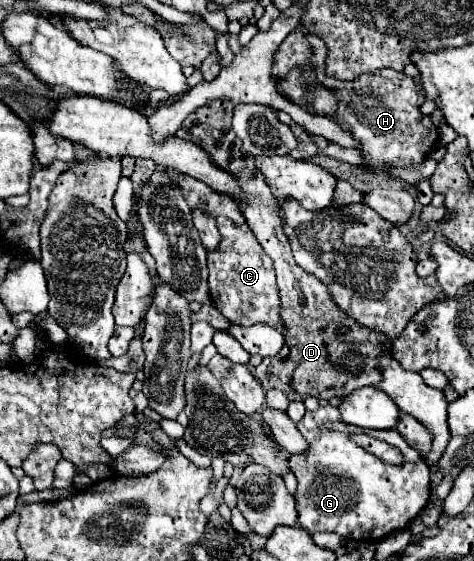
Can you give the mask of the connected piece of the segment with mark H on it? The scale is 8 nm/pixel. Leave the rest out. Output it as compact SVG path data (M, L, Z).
M307 35L307 41L313 45L313 57L317 61L317 69L315 69L317 81L323 83L325 87L331 87L331 89L337 91L337 95L339 95L339 119L347 119L347 125L351 127L353 137L361 141L361 145L363 145L361 151L363 151L365 159L369 161L365 167L369 167L373 171L385 171L383 167L389 165L389 163L409 167L409 165L425 161L431 147L437 143L437 129L433 127L431 119L419 111L421 93L419 93L415 81L411 77L407 77L405 73L399 73L399 71L393 71L393 69L381 69L381 71L363 73L353 81L341 81L339 83L339 79L325 75L325 61L323 59L325 59L327 47L325 47L323 39L319 39L317 35Z

